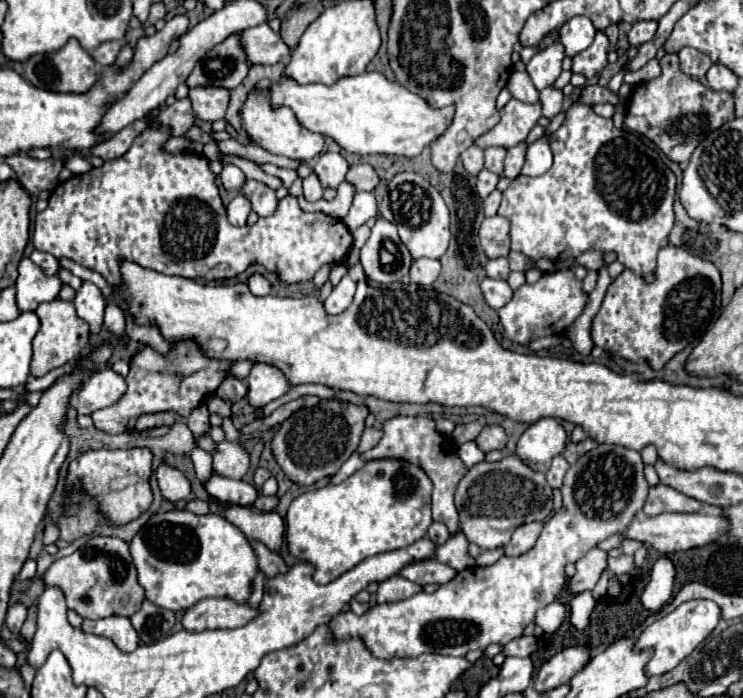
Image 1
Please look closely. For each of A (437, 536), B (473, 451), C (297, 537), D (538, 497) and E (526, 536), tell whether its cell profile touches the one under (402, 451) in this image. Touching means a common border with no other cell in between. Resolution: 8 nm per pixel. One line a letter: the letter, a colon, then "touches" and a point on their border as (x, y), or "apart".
A: touches (444, 526)
B: touches (460, 458)
C: touches (422, 470)
D: touches (454, 501)
E: apart

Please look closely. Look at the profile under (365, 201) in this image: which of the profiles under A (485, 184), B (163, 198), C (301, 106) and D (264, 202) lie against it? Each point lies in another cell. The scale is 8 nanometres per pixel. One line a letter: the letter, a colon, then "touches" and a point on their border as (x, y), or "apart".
A: apart
B: touches (346, 226)
C: apart
D: apart

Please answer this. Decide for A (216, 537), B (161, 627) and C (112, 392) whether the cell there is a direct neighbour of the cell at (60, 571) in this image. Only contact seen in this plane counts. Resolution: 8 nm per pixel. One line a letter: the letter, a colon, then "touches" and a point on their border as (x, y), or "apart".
A: touches (136, 571)
B: touches (138, 609)
C: apart

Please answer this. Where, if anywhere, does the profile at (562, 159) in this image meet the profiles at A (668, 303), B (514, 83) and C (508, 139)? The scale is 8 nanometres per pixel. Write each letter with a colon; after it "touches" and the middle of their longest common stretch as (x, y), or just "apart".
A: touches (653, 270)
B: apart
C: apart

